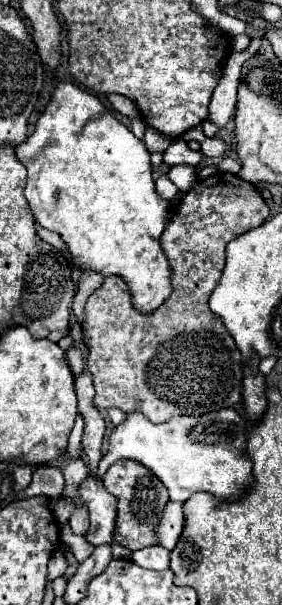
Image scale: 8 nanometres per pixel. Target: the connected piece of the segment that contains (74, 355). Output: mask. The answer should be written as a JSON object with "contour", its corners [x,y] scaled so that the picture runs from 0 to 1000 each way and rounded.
{"contour":[[[241,575],[234,579],[234,595],[241,595],[241,605],[248,605],[262,621],[298,615],[298,592],[291,592],[291,582],[277,575]]]}

